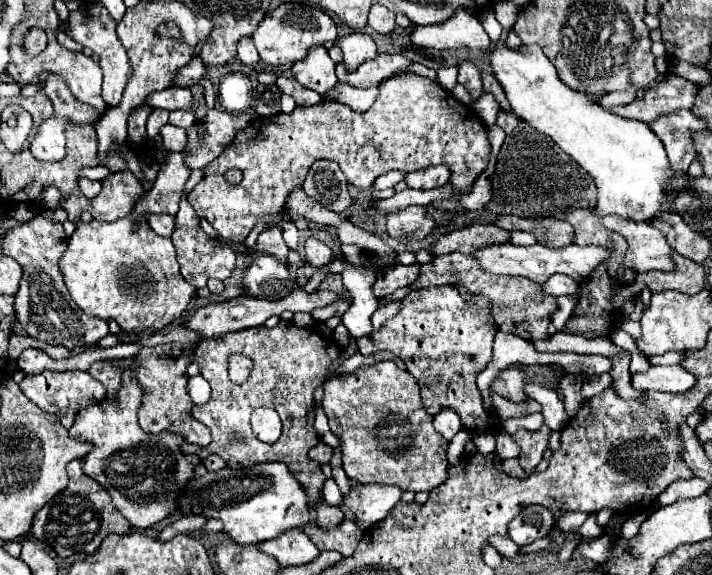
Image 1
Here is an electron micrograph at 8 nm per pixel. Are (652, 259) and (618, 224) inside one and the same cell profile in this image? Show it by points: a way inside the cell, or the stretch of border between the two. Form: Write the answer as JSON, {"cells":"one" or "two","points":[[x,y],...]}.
{"cells":"one","points":[[650,262],[641,253]]}

